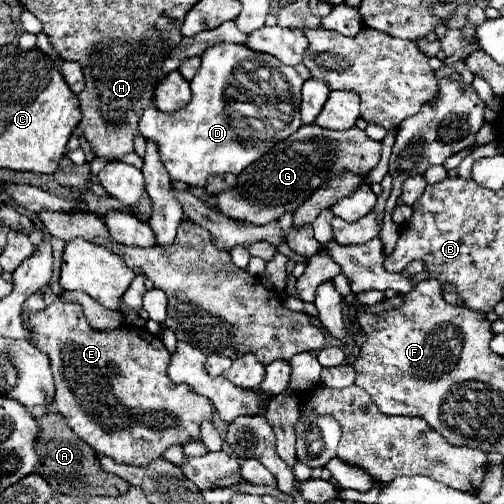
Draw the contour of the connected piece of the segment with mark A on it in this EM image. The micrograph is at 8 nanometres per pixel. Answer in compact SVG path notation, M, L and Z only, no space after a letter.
M45 412L41 418L37 418L39 434L35 452L39 456L37 472L47 480L47 484L55 492L65 494L87 494L87 496L119 496L129 490L129 484L121 480L119 476L107 474L95 458L95 452L85 444L81 438L77 438L75 432L65 424L65 418L57 412Z

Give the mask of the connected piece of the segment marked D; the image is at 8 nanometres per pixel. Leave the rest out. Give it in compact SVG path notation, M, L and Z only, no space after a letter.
M221 42L203 52L197 76L191 80L191 102L177 112L159 112L155 106L145 108L139 120L139 132L157 144L159 156L173 180L181 180L189 186L205 186L211 174L239 174L269 152L277 142L297 132L303 124L299 116L301 86L303 78L297 70L281 64L275 56L249 50L243 44Z

